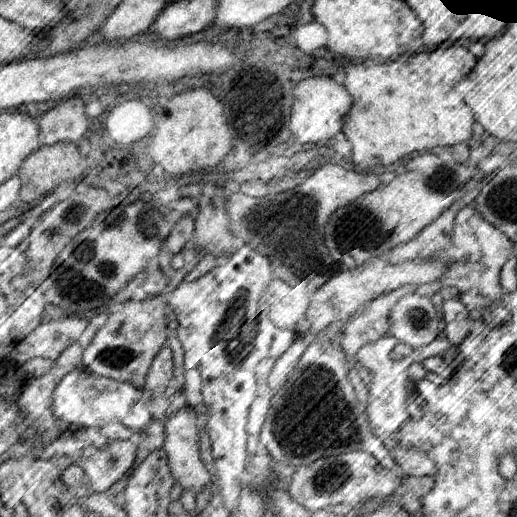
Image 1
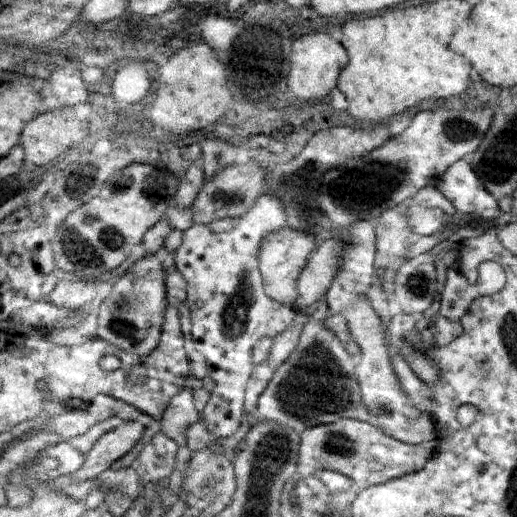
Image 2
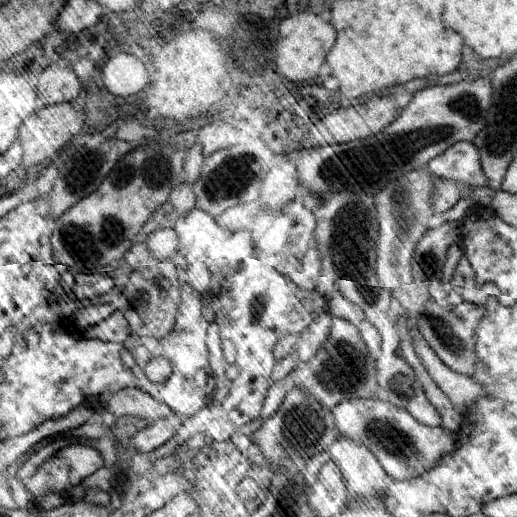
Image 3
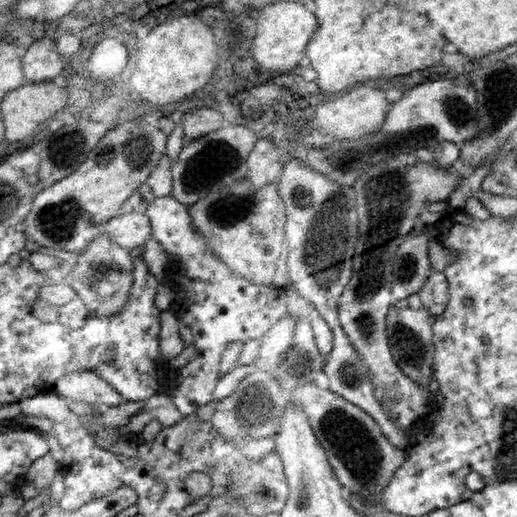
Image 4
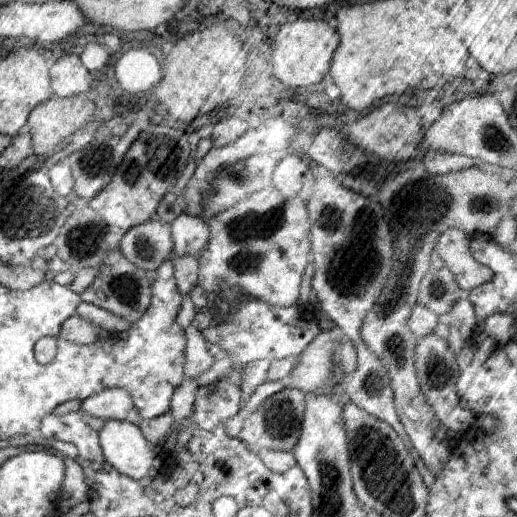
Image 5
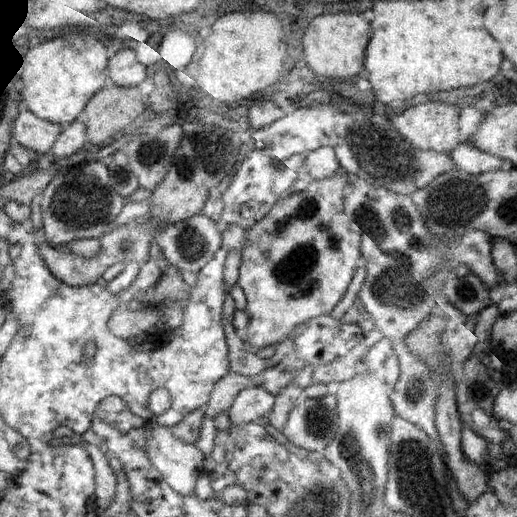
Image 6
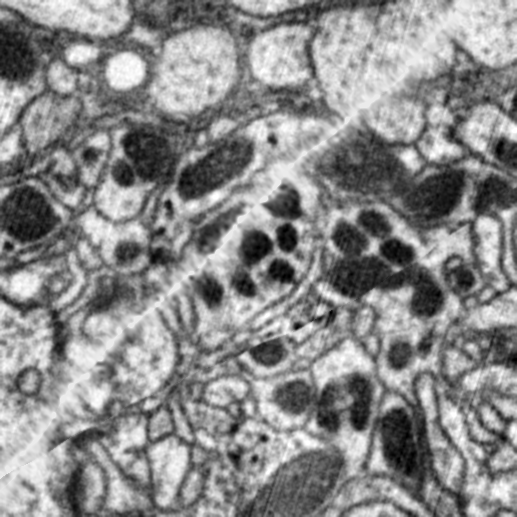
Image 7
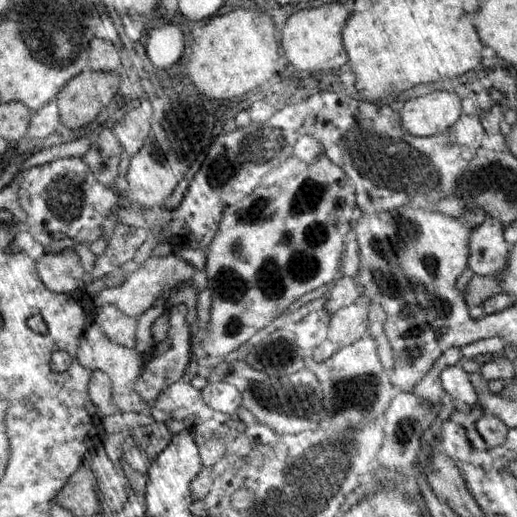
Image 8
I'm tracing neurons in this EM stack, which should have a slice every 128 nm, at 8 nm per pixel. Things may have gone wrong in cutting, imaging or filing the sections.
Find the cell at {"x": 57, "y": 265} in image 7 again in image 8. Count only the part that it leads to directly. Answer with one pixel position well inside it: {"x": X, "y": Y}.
{"x": 63, "y": 274}

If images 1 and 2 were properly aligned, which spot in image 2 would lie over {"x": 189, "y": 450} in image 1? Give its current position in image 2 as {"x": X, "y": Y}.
{"x": 187, "y": 426}

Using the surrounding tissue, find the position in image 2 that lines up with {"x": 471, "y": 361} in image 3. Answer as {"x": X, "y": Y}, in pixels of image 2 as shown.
{"x": 447, "y": 381}

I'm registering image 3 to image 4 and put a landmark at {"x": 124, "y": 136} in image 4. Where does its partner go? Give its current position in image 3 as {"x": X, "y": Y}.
{"x": 145, "y": 149}

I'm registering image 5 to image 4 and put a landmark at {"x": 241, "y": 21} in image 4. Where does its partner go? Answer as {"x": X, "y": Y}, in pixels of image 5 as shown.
{"x": 266, "y": 40}

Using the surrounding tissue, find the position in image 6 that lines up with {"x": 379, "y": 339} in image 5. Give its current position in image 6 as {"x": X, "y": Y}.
{"x": 420, "y": 352}

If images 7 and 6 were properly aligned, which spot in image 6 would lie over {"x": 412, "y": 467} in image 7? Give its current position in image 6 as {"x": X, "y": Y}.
{"x": 432, "y": 492}

